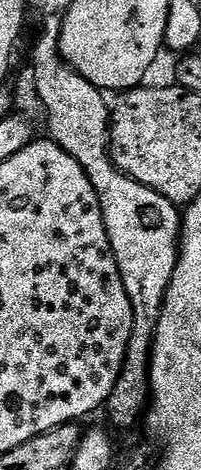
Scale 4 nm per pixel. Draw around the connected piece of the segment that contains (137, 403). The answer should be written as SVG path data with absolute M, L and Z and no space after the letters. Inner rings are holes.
M54 21L54 24L43 33L38 39L38 44L34 47L34 91L38 94L38 99L42 102L42 107L46 110L46 127L50 130L49 138L55 143L59 143L63 149L66 150L78 162L84 169L84 173L88 177L88 181L92 181L92 189L96 189L98 194L98 200L100 201L100 209L104 213L104 225L106 226L106 232L108 233L108 241L110 242L110 248L112 253L116 257L116 265L120 269L120 277L124 281L124 289L128 293L128 301L132 305L132 337L128 341L128 349L126 350L126 356L124 357L124 365L122 366L122 372L120 377L116 381L116 385L112 389L110 399L106 402L105 410L110 411L110 419L118 427L134 427L139 426L140 420L143 418L144 412L147 410L150 398L150 351L154 348L154 338L156 337L156 329L160 325L160 317L162 316L162 310L166 304L166 290L168 285L172 281L172 273L176 269L178 264L178 253L180 250L180 211L179 208L172 202L168 201L160 193L156 193L152 189L148 189L144 185L140 185L132 177L127 175L114 164L112 157L110 156L110 125L112 122L112 107L108 102L106 104L107 96L98 88L93 87L88 80L84 77L80 77L80 73L76 73L76 69L69 67L64 61L64 57L58 54L58 46L60 45L60 37L58 34L62 31L61 22Z

